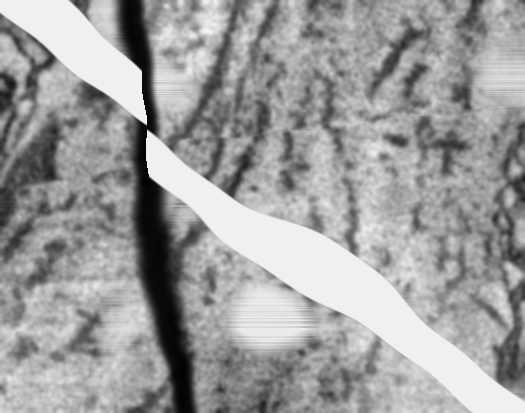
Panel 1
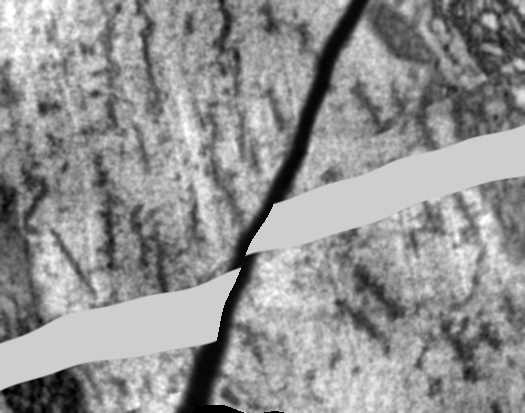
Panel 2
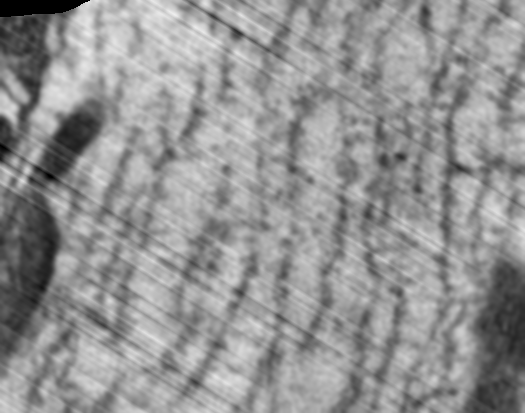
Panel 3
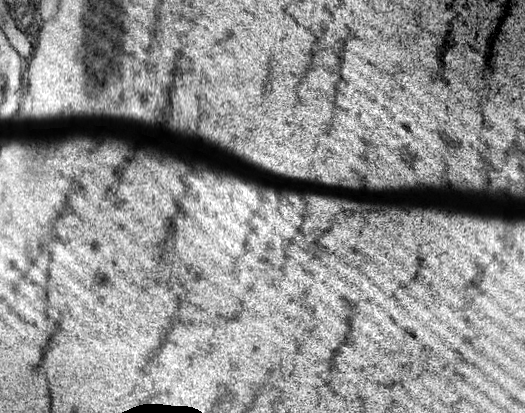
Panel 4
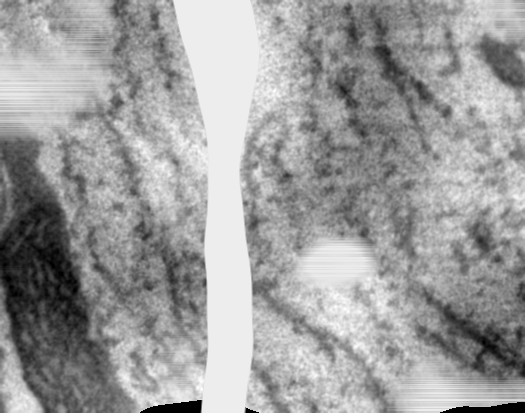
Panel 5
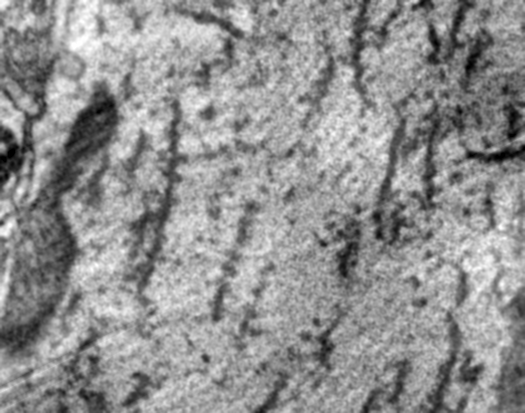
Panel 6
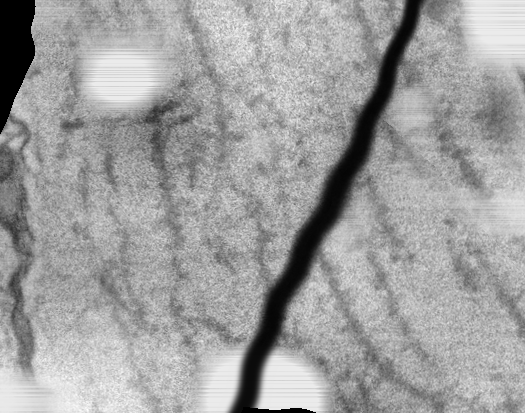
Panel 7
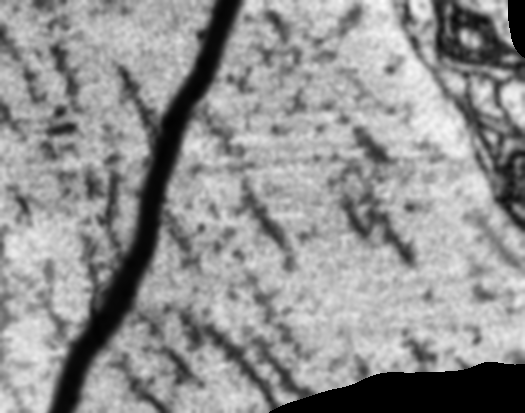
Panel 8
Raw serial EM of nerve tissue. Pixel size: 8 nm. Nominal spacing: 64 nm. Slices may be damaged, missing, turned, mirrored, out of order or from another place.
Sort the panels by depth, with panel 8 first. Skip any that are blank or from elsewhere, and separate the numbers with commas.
8, 7, 4, 1, 6, 3, 2, 5

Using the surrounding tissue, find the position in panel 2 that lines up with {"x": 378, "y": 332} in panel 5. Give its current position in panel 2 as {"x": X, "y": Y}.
{"x": 320, "y": 336}

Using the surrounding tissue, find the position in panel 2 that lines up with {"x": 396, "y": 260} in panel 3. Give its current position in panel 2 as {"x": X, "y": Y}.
{"x": 113, "y": 196}

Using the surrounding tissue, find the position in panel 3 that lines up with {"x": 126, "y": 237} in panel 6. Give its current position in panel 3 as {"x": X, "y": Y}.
{"x": 112, "y": 231}

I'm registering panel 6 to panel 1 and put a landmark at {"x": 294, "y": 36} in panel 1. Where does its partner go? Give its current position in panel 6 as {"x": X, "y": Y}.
{"x": 316, "y": 76}

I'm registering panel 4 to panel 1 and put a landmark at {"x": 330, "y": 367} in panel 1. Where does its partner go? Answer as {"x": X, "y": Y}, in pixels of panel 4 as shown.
{"x": 437, "y": 283}

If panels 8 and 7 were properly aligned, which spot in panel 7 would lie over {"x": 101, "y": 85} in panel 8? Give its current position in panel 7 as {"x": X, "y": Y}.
{"x": 216, "y": 81}

